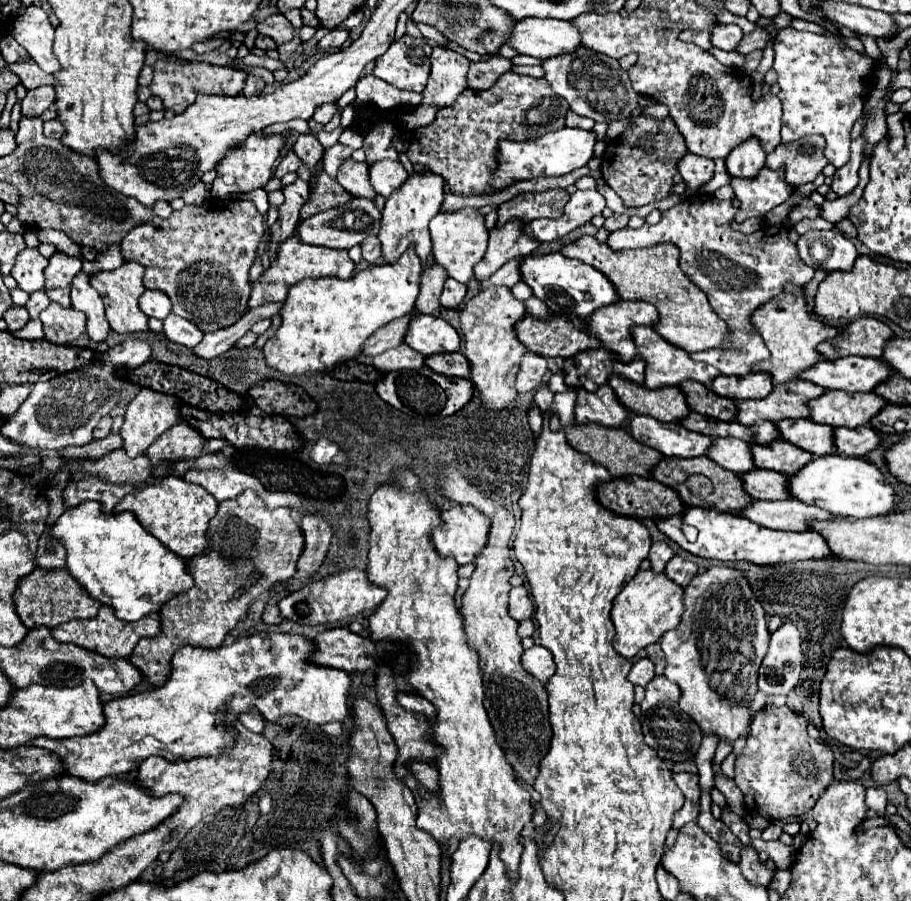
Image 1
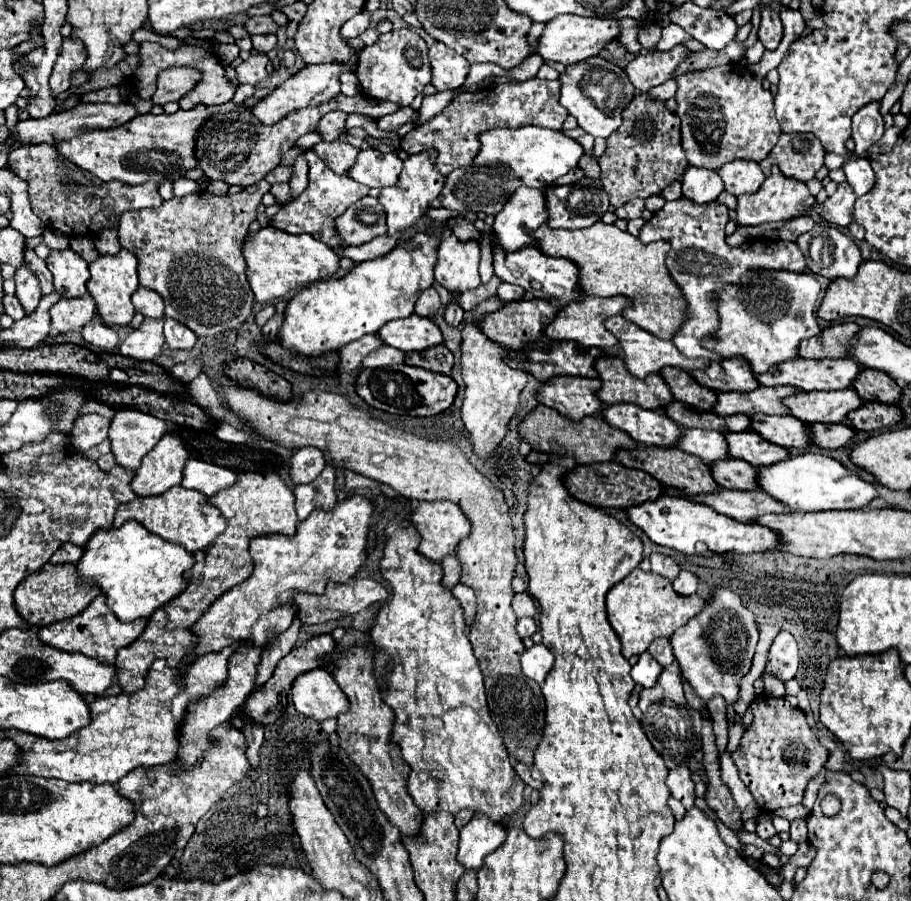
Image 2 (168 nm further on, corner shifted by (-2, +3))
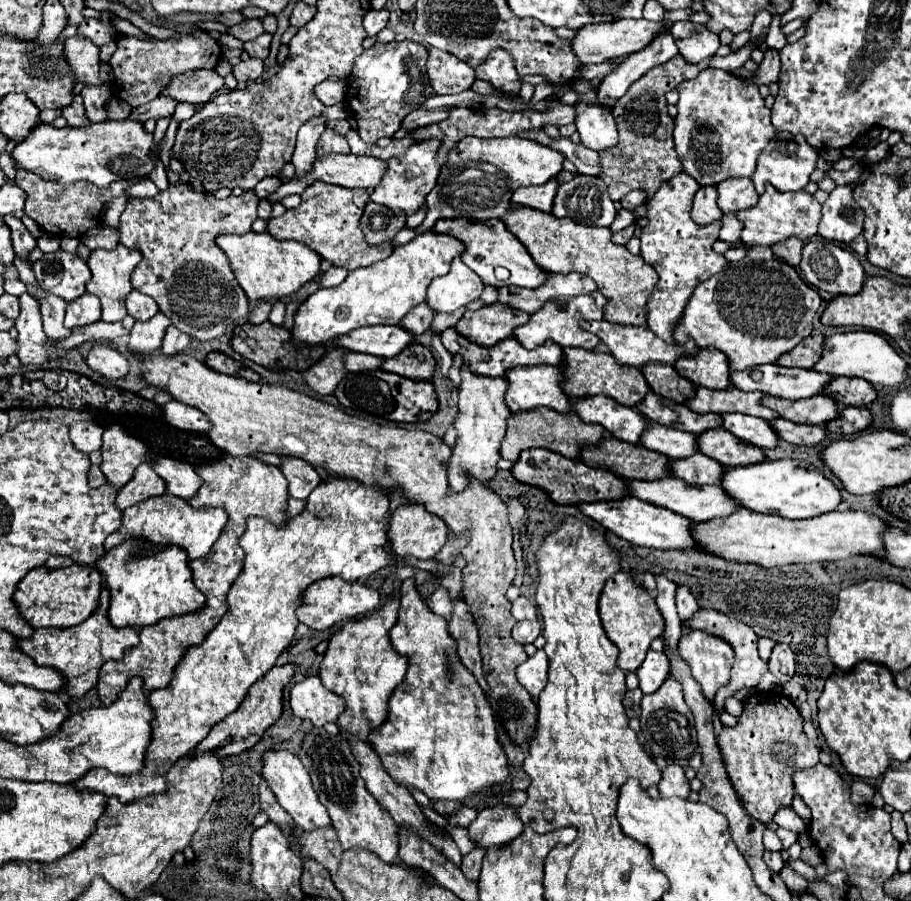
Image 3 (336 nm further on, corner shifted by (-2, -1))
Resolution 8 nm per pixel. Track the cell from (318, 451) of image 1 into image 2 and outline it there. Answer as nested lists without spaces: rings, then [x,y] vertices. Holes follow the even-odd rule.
[[[316,447],[296,449],[288,463],[290,479],[294,485],[308,485],[322,473],[324,465],[326,465],[324,453],[316,451]]]

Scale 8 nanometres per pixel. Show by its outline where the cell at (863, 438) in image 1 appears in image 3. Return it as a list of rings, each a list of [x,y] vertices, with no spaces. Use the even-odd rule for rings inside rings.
[[[780,417],[776,421],[770,421],[770,425],[778,431],[784,441],[792,445],[820,445],[826,437],[824,427],[820,425],[798,425]]]

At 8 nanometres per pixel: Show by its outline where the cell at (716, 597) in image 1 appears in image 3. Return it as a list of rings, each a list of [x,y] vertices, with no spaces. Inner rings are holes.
[[[690,631],[678,643],[680,657],[688,663],[692,677],[700,683],[708,701],[716,691],[730,681],[730,669],[734,665],[734,649],[722,637],[706,631]]]

